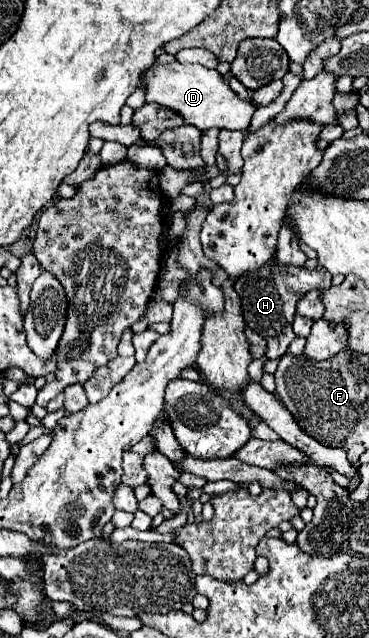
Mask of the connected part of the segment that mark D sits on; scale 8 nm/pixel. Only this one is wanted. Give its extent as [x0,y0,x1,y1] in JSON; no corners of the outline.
[139,61,255,131]

